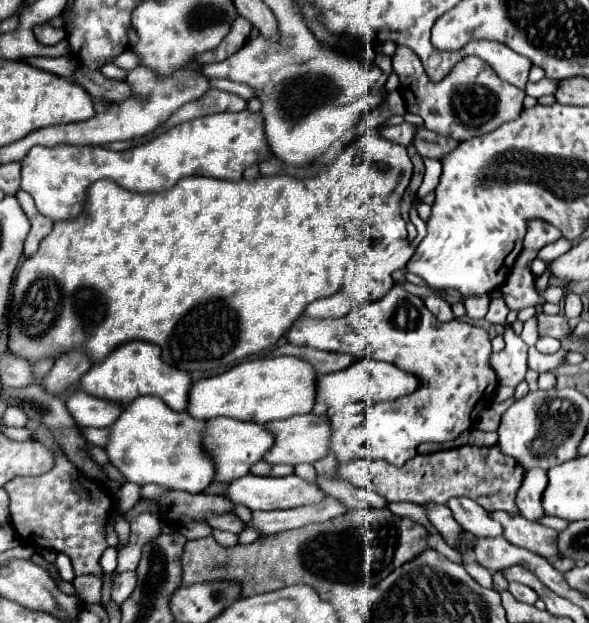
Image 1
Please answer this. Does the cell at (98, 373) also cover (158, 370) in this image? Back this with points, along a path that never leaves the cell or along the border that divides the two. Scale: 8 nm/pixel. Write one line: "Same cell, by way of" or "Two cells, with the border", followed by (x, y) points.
Same cell, by way of (118, 359)

